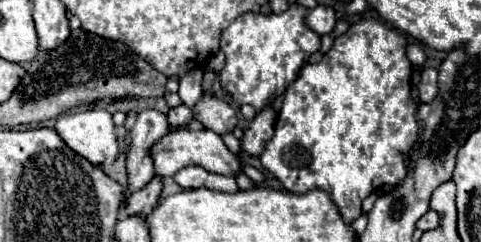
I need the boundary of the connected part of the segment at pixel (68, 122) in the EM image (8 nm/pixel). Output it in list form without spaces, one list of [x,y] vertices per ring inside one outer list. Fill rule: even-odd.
[[[103,108],[63,114],[53,128],[73,152],[95,166],[111,164],[117,158],[115,126],[111,114]]]

